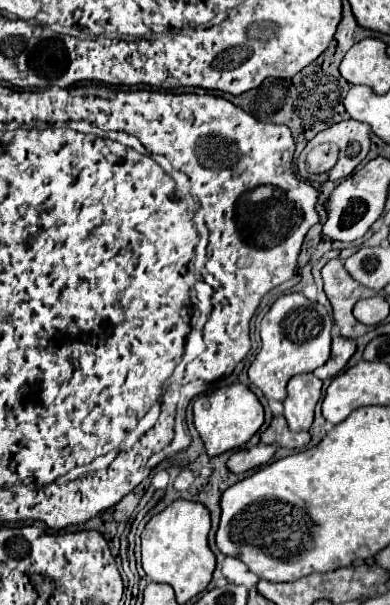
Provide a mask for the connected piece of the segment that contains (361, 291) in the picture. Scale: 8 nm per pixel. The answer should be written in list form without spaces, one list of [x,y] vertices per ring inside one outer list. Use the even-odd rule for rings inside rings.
[[[332,259],[322,267],[322,279],[324,279],[324,293],[332,303],[334,321],[340,329],[340,335],[348,339],[358,339],[360,335],[372,331],[372,327],[366,327],[354,319],[352,307],[356,305],[356,301],[372,297],[374,291],[354,281],[352,275],[344,269],[344,263],[340,259]]]

